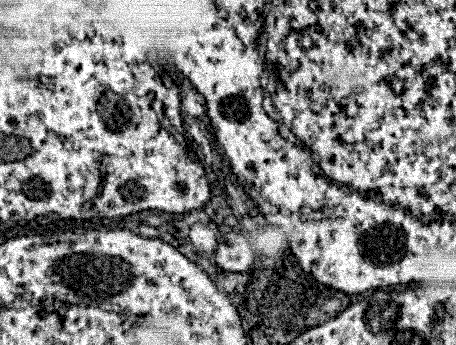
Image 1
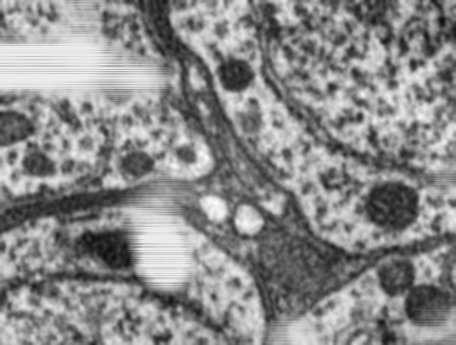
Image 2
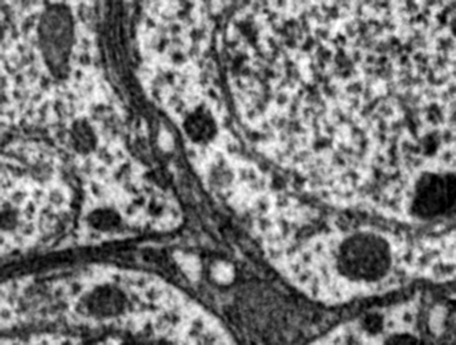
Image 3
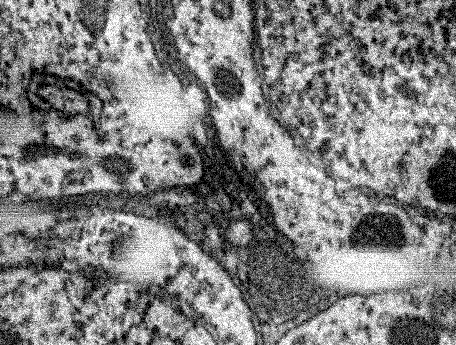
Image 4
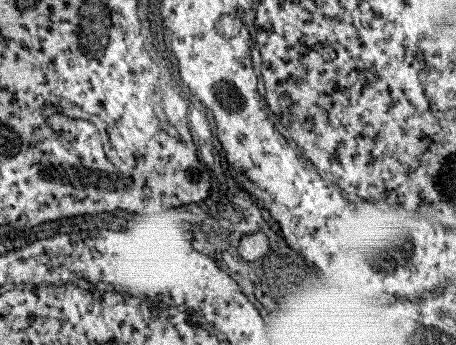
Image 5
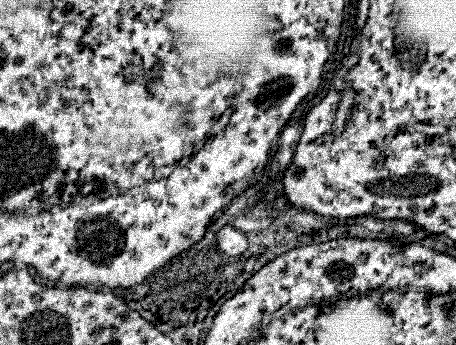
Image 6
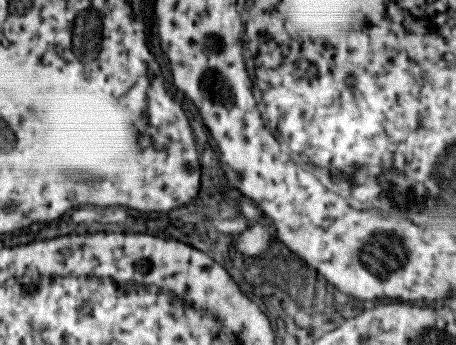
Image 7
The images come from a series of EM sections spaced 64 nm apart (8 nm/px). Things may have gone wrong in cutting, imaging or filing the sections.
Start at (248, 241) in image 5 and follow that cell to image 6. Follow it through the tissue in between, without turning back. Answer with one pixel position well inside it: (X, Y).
(230, 242)

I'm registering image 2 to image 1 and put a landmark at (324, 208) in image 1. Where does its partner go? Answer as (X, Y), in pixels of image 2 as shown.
(334, 170)

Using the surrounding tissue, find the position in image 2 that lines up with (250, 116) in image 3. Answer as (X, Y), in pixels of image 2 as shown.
(282, 64)

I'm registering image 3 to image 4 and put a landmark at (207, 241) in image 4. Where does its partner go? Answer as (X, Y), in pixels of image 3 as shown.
(192, 283)

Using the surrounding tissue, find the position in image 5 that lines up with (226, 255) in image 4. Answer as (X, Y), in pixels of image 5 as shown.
(239, 271)

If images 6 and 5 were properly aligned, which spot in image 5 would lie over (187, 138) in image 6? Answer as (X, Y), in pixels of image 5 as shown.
(305, 144)

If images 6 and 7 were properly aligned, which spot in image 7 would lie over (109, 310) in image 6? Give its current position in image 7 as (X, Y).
(370, 322)

